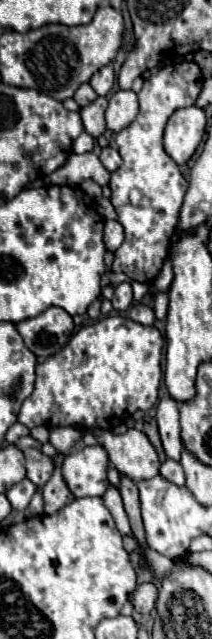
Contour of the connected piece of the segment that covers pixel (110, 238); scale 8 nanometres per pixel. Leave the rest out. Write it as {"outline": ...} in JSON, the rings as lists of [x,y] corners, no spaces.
{"outline":[[[106,221],[103,240],[107,250],[115,252],[121,246],[121,242],[123,242],[123,226],[118,221]]]}

